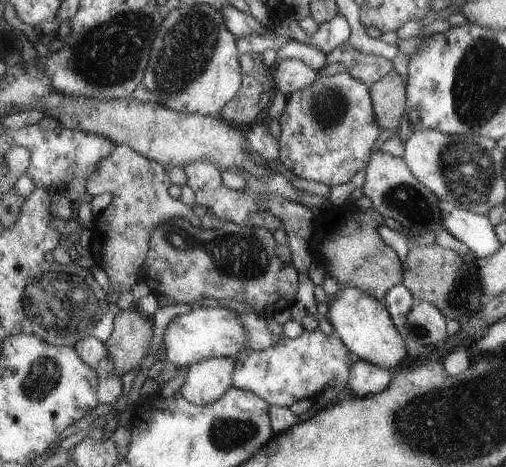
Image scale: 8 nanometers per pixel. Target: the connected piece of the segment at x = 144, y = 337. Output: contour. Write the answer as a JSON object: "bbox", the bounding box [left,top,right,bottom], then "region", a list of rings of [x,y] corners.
{"bbox":[106,308,155,377],"region":[[[137,308],[115,315],[114,329],[106,339],[109,351],[106,359],[113,365],[111,373],[123,377],[143,361],[155,336],[154,326],[149,320],[151,318],[144,317]]]}

